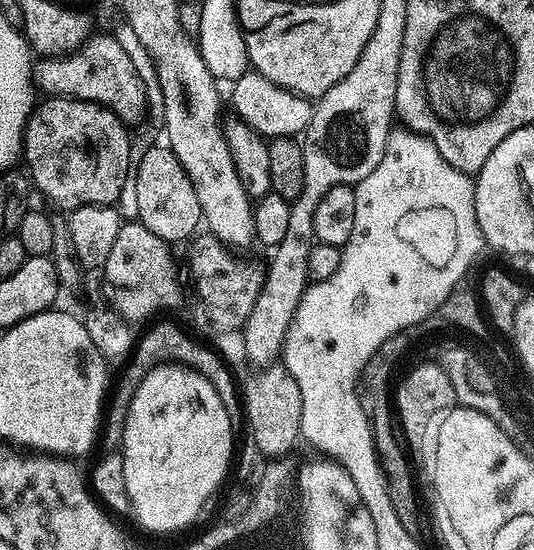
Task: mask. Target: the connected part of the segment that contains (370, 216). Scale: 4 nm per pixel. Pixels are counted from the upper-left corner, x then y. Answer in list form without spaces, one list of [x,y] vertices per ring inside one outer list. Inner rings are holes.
[[[392,130],[380,164],[368,177],[354,185],[357,214],[353,217],[353,231],[349,234],[349,242],[341,249],[341,266],[337,266],[337,274],[324,280],[316,280],[305,288],[283,340],[281,353],[281,364],[296,380],[303,399],[299,435],[307,432],[303,440],[307,444],[315,440],[314,451],[324,452],[327,455],[324,457],[340,464],[349,474],[349,478],[353,478],[353,486],[357,486],[357,494],[361,494],[361,502],[365,502],[369,518],[391,514],[393,507],[387,497],[379,468],[375,464],[372,451],[374,437],[367,431],[366,424],[363,424],[363,416],[360,416],[355,396],[352,396],[353,374],[387,333],[394,332],[397,328],[402,330],[406,324],[429,312],[446,296],[456,276],[460,273],[468,275],[465,270],[453,270],[451,262],[433,264],[427,254],[421,254],[419,248],[411,240],[407,240],[409,234],[415,230],[429,230],[429,224],[435,224],[437,220],[441,222],[441,226],[445,226],[447,232],[443,232],[441,238],[449,238],[449,232],[453,232],[455,228],[451,224],[455,224],[457,218],[463,218],[463,212],[475,210],[474,179],[468,173],[449,166],[449,162],[441,158],[435,143],[427,137],[410,130],[404,133],[402,136],[399,130]],[[350,424],[356,437],[347,440]]]

